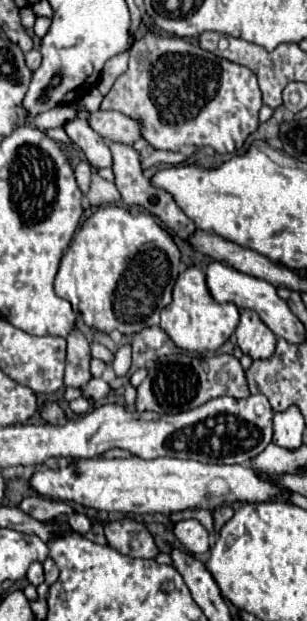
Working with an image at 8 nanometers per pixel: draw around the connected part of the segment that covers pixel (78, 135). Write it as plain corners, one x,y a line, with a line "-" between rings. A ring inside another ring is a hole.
79,101
69,103
69,105
79,111
79,115
77,115
75,119
69,119
69,121
63,125
65,133
69,135
69,139
71,139
77,147
81,147
81,149
85,151
85,155
87,155
87,159
89,159
89,163
91,163
93,167
97,167
97,169
101,169
101,167
111,167
111,163
113,163
111,151
109,151
109,147
105,145
103,137
99,137
99,135
89,127
87,117
83,117
83,105
81,105

